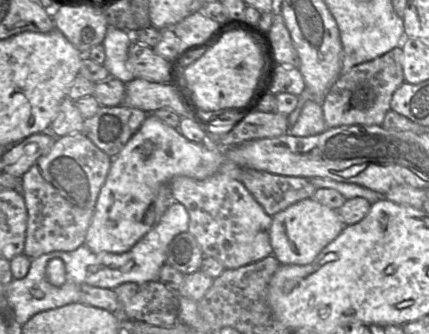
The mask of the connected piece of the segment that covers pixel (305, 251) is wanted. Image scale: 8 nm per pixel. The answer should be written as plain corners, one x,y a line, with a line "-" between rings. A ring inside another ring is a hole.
312,198
300,200
272,216
269,232
272,255
281,264
309,264
340,234
344,227
345,224
335,209

